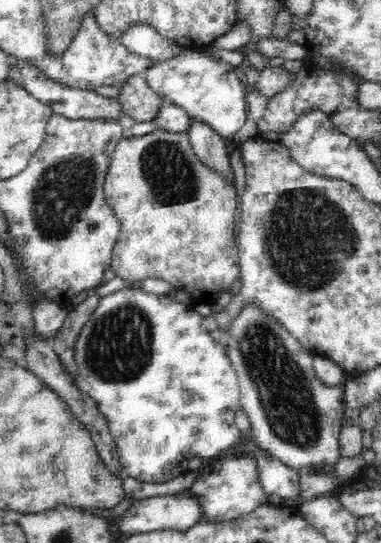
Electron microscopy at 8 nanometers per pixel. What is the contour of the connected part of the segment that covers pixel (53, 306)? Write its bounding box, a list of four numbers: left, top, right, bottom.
[31,299,67,342]

